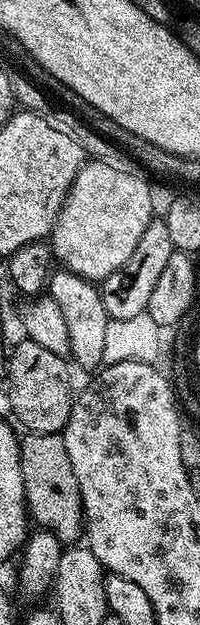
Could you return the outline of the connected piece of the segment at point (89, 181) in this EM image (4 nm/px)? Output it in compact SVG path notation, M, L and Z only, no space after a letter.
M88 159L84 163L65 198L55 229L51 231L49 237L54 259L58 263L60 260L63 263L60 265L66 271L83 276L92 282L102 282L106 276L123 268L125 262L129 262L129 254L137 250L137 242L141 242L141 234L145 234L145 230L156 215L151 188L142 180L144 177L138 171L135 172L126 172L125 169L118 168L115 164L106 164L103 160Z

